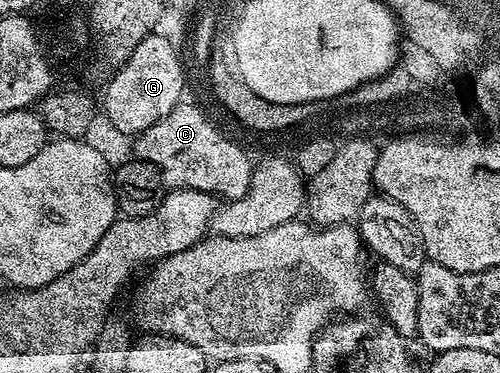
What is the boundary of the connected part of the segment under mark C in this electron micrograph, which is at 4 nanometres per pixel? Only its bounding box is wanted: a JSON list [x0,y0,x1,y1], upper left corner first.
[132,102,254,200]

